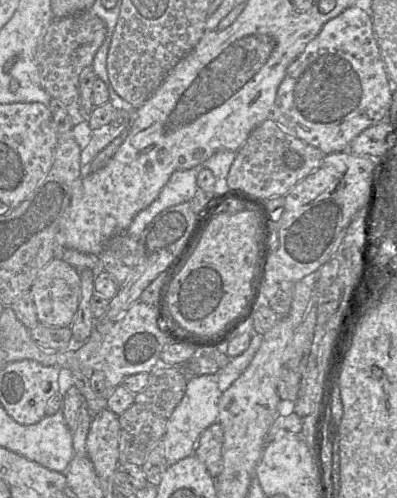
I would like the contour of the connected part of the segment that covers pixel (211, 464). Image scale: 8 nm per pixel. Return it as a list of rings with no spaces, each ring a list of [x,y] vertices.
[[[215,422],[202,432],[193,453],[213,478],[216,478],[222,470],[222,446],[223,429]]]

